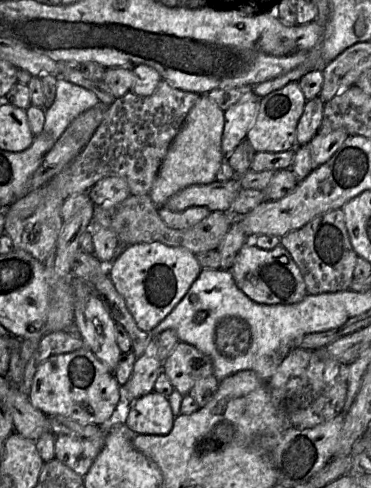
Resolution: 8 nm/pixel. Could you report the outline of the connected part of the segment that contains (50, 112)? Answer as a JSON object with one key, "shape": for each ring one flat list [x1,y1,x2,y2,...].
{"shape":[[58,77,54,102,44,109,44,133,58,140,78,115,98,104,93,92]]}

